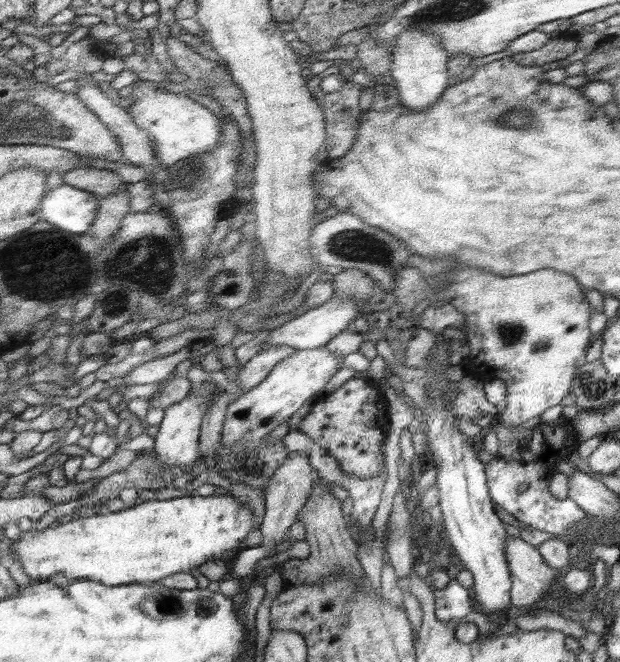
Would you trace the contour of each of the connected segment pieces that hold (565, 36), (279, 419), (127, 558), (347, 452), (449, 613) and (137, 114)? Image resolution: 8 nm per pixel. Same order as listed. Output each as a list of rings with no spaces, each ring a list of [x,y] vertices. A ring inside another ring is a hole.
[[[558,29],[551,32],[550,36],[551,38],[542,48],[530,52],[517,52],[513,57],[523,65],[541,66],[555,60],[563,60],[573,54],[578,35],[569,32],[568,29]]]
[[[325,346],[295,350],[294,354],[278,363],[259,385],[230,403],[223,422],[221,445],[256,449],[258,440],[268,436],[276,426],[284,424],[296,410],[302,408],[302,402],[322,391],[330,378],[342,368],[342,359],[343,356],[329,353]]]
[[[191,494],[166,500],[147,500],[116,512],[79,517],[60,523],[55,528],[47,527],[44,531],[33,528],[24,532],[18,541],[12,540],[13,554],[10,560],[20,560],[30,578],[42,581],[48,581],[57,572],[62,572],[68,579],[93,580],[108,586],[158,583],[171,574],[190,573],[193,568],[198,569],[212,558],[234,560],[239,551],[245,548],[245,538],[260,527],[252,509],[232,495]]]
[[[354,376],[329,395],[326,394],[322,402],[314,402],[308,415],[298,423],[297,430],[302,433],[302,437],[309,437],[328,455],[333,456],[344,474],[362,479],[378,478],[378,472],[386,468],[385,462],[382,462],[380,444],[384,440],[384,430],[388,428],[384,406],[376,404],[378,400],[380,400],[380,392],[374,392],[366,380]]]
[[[450,579],[443,589],[435,589],[435,615],[440,621],[460,620],[472,612],[474,606],[470,591],[456,579]]]
[[[140,81],[140,84],[133,86],[131,96],[135,97],[135,100],[126,109],[135,123],[149,133],[149,144],[163,168],[172,167],[180,160],[198,156],[200,153],[213,151],[215,146],[221,143],[221,120],[192,98],[164,91],[159,87],[159,83],[154,81]]]

